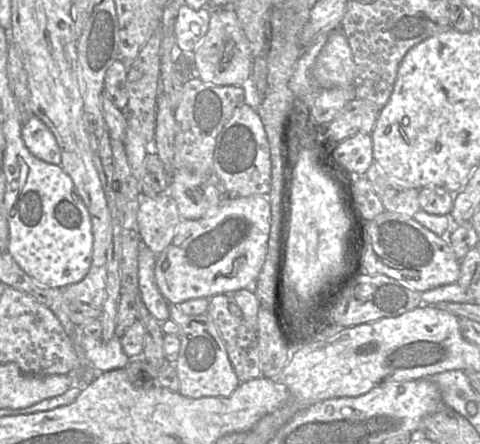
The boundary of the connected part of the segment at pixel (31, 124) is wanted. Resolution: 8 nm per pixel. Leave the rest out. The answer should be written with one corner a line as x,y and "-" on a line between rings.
31,117
22,126
22,139
29,151
37,158
61,166
61,151
55,136
38,117

